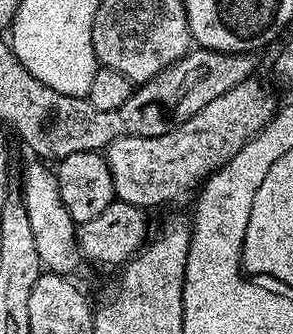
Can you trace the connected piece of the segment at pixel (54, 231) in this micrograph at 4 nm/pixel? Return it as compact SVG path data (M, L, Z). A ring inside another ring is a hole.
M33 161L22 171L22 184L20 190L24 209L28 209L28 222L32 225L32 234L36 241L36 253L40 253L40 261L47 272L56 275L69 276L70 271L78 267L80 252L76 238L76 225L64 209L64 201L60 197L58 177L53 170L50 171L45 162Z

